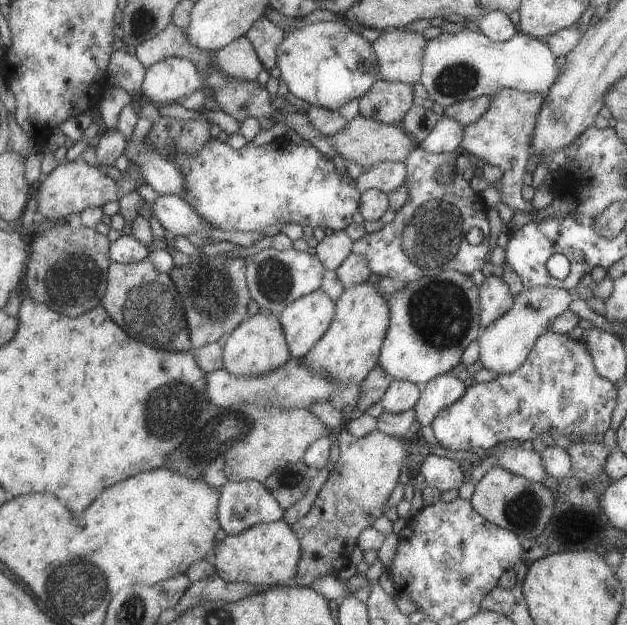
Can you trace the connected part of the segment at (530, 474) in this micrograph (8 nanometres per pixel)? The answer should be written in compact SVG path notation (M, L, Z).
M521 446L517 450L505 450L495 466L503 467L513 474L524 476L527 480L536 480L538 483L549 477L541 462L539 452L527 446Z

